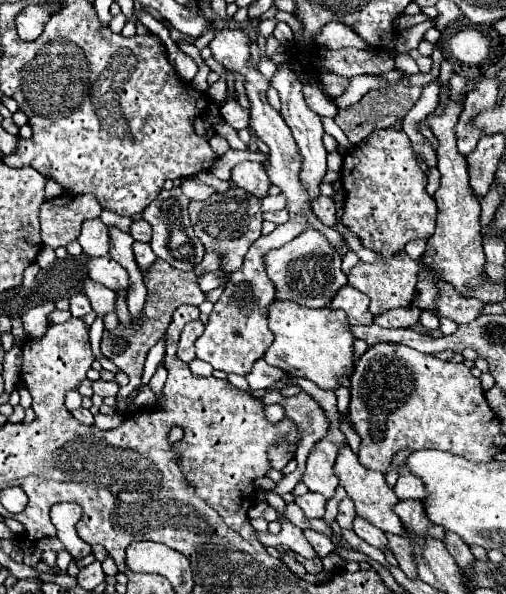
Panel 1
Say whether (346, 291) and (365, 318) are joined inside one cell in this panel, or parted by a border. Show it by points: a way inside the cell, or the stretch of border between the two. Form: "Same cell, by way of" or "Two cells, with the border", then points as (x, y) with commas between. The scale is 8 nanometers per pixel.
Same cell, by way of (358, 303), (361, 318)

